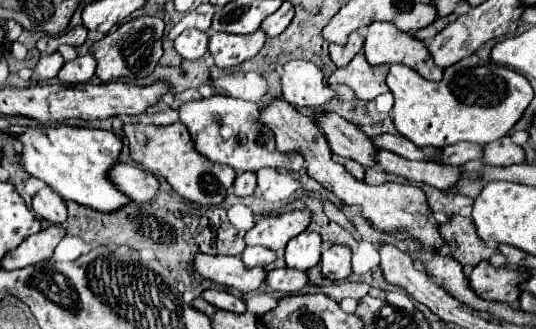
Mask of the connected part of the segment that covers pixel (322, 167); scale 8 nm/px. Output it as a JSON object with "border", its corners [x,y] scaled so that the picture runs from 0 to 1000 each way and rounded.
{"border":[[[509,298],[502,316],[487,316],[483,334],[483,371],[498,383],[509,413],[521,462],[558,462],[569,480],[569,517],[580,541],[599,553],[610,578],[618,578],[640,620],[670,620],[677,626],[677,657],[715,705],[737,705],[737,699],[756,699],[748,723],[774,723],[789,748],[804,748],[812,760],[830,754],[815,681],[804,681],[804,644],[793,608],[789,578],[778,565],[759,565],[759,559],[737,559],[737,553],[718,553],[707,565],[688,565],[681,553],[670,553],[655,541],[655,529],[629,492],[618,486],[618,456],[610,444],[610,426],[603,401],[588,383],[588,371],[562,340],[554,340],[550,322],[543,322],[528,298]]]}

